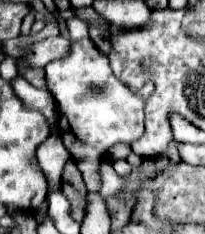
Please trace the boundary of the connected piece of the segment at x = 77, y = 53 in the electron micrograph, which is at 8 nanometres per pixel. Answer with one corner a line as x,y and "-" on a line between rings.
90,38
72,42
70,56
46,64
46,88
54,96
60,116
60,132
66,150
76,162
88,192
100,192
100,162
116,142
134,142
144,134
144,98
146,92
132,94
114,78
108,58
98,52

